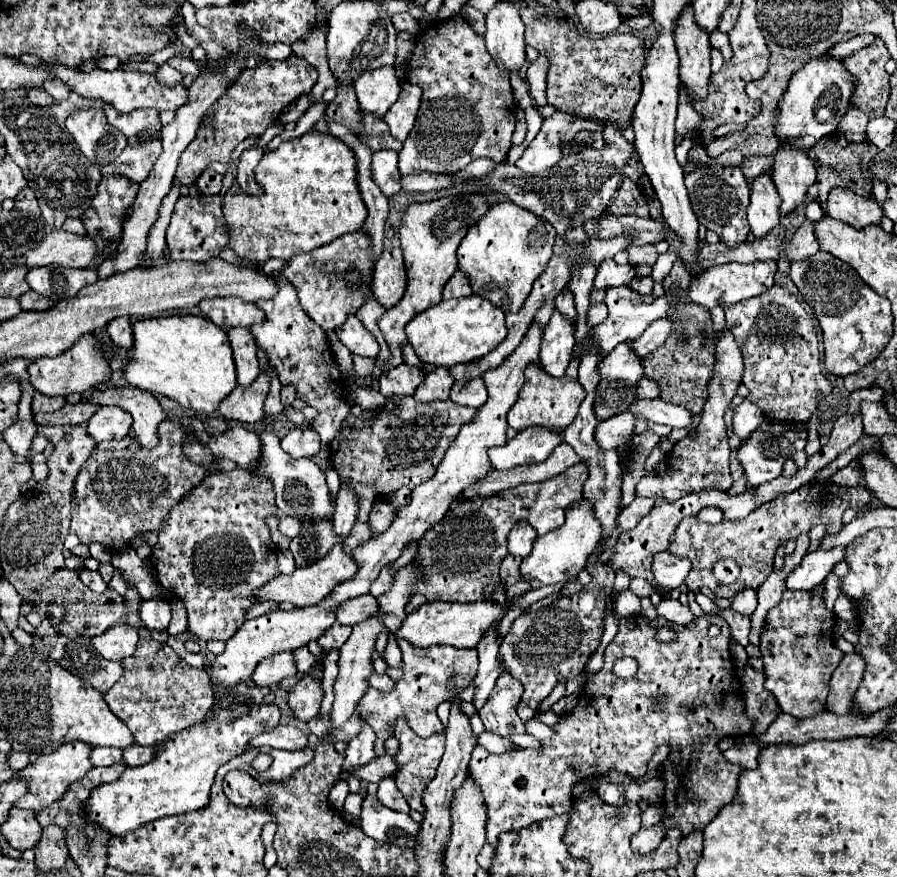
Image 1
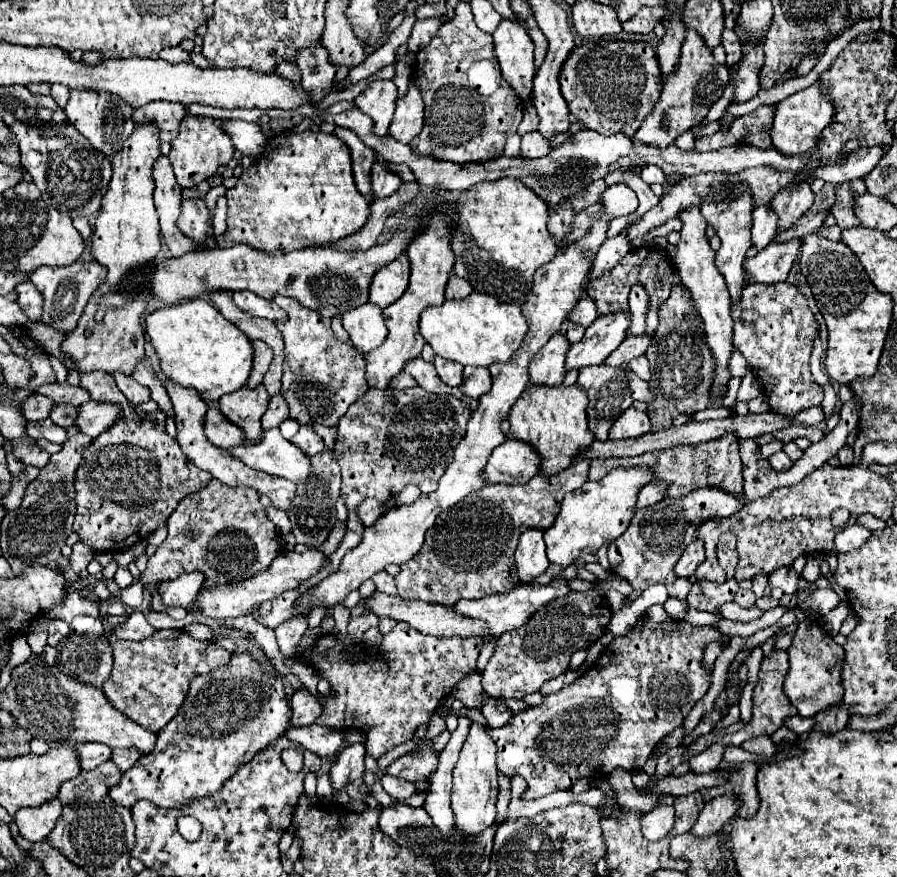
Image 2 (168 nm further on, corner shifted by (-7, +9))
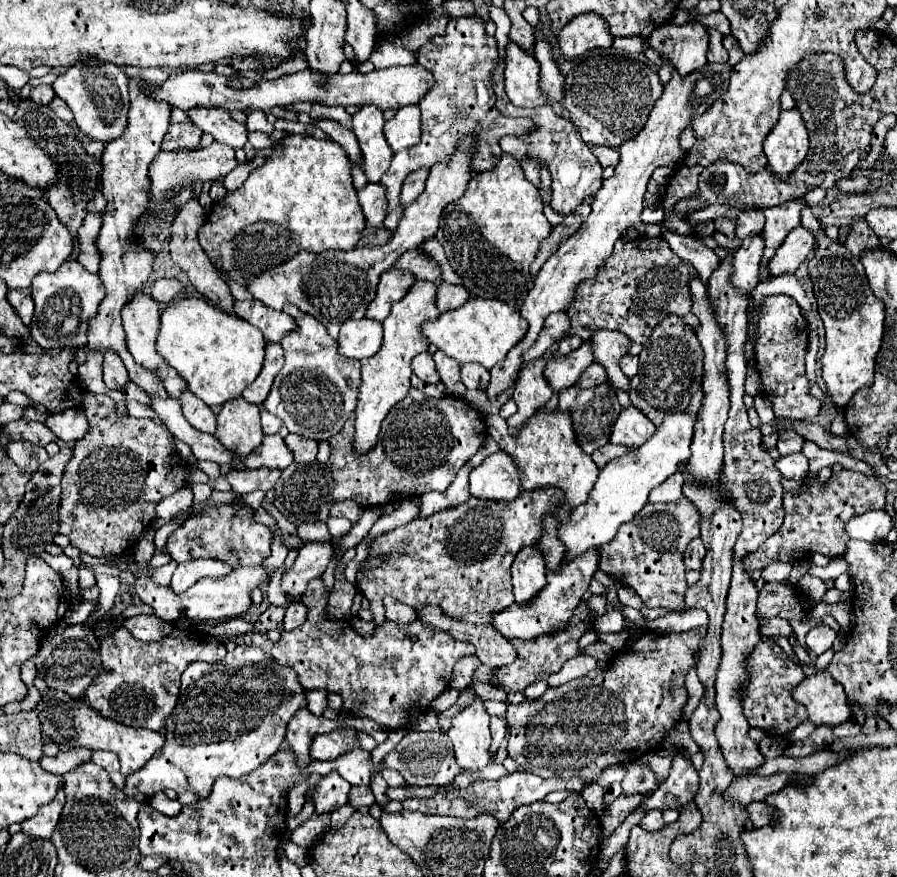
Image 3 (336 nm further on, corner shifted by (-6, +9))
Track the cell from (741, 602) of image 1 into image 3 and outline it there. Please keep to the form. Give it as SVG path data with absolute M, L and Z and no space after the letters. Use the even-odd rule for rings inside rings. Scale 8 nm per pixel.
M774 562L762 570L762 580L764 582L784 582L784 580L788 580L790 570L792 570L792 564Z

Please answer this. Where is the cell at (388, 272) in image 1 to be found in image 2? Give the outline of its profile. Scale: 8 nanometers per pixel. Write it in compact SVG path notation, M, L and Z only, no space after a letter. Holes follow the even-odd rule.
M401 254L397 260L383 266L383 270L379 270L373 276L369 302L377 304L379 308L387 308L389 304L393 304L403 296L407 286L409 286L409 258L407 254Z

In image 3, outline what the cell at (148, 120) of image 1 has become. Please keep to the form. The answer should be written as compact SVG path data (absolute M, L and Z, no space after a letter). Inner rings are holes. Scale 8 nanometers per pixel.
M172 108L170 116L170 128L161 144L161 150L172 151L174 148L198 148L202 130L192 124L182 110Z

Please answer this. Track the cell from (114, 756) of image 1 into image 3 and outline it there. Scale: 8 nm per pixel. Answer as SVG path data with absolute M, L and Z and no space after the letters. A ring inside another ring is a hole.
M78 746L78 748L70 748L70 750L60 750L54 758L44 756L40 760L40 764L44 770L48 770L52 774L66 774L66 772L74 770L76 766L80 766L82 762L86 764L90 760L92 760L92 750Z

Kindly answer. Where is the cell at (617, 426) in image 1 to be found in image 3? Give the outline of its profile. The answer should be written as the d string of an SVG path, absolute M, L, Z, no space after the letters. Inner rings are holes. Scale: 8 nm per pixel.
M628 406L628 408L624 408L622 414L618 416L618 420L616 420L614 428L612 428L610 442L638 448L638 446L642 446L654 432L656 432L656 426L654 426L642 412L638 412L638 408Z

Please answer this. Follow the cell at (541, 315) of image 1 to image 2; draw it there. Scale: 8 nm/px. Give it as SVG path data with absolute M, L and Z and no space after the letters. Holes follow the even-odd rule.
M621 230L617 236L607 238L603 242L603 246L599 248L601 254L597 254L597 260L593 262L593 272L591 272L591 280L601 276L603 272L611 270L617 266L617 262L631 250L631 240L627 240L627 236L623 236L625 230Z

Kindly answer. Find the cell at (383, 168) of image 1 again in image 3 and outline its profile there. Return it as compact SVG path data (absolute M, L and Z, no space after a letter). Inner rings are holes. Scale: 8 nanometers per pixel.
M368 182L364 188L358 190L358 200L360 206L366 214L366 224L368 226L382 226L388 210L388 200L386 200L386 186L372 184Z

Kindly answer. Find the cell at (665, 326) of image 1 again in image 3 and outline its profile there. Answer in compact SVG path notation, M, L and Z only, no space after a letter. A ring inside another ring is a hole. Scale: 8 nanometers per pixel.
M594 362L594 364L590 364L590 368L586 368L586 372L580 376L578 384L580 384L580 388L592 388L592 386L598 386L598 384L606 382L606 378L608 378L606 368L604 368L602 364Z

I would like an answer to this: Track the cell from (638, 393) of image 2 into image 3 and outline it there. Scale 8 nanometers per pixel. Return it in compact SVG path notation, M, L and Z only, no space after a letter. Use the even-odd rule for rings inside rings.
M612 330L596 332L592 336L592 344L594 344L596 362L600 362L606 368L610 382L620 390L630 392L630 378L626 378L620 368L620 360L628 354L628 348L632 344L626 338L626 334L612 332Z

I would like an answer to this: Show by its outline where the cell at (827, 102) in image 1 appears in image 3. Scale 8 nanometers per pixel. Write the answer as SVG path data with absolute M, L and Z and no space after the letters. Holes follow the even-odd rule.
M798 108L780 112L776 126L764 140L768 166L778 174L778 178L786 180L788 172L802 164L808 154L808 138L808 128Z

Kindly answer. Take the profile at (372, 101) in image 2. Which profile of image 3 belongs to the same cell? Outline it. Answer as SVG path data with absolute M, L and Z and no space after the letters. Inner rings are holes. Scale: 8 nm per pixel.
M366 104L352 118L352 132L356 134L362 148L362 170L370 182L380 182L394 156L384 138L384 112Z

